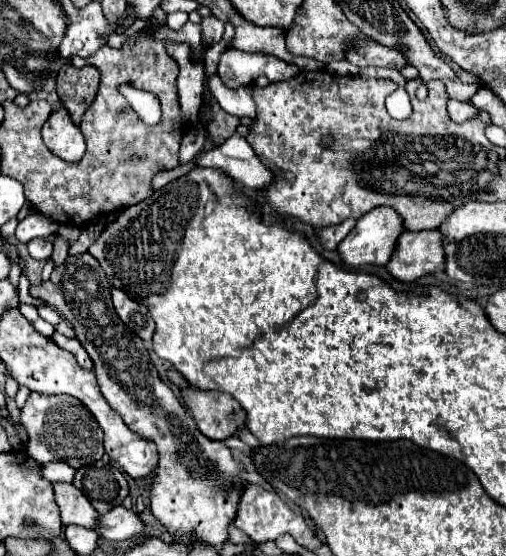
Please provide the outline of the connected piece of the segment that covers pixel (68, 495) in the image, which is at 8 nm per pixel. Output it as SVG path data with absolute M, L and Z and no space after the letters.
M55 483L55 501L61 509L63 525L81 525L85 529L99 527L99 513L91 507L89 499L81 495L71 483Z

